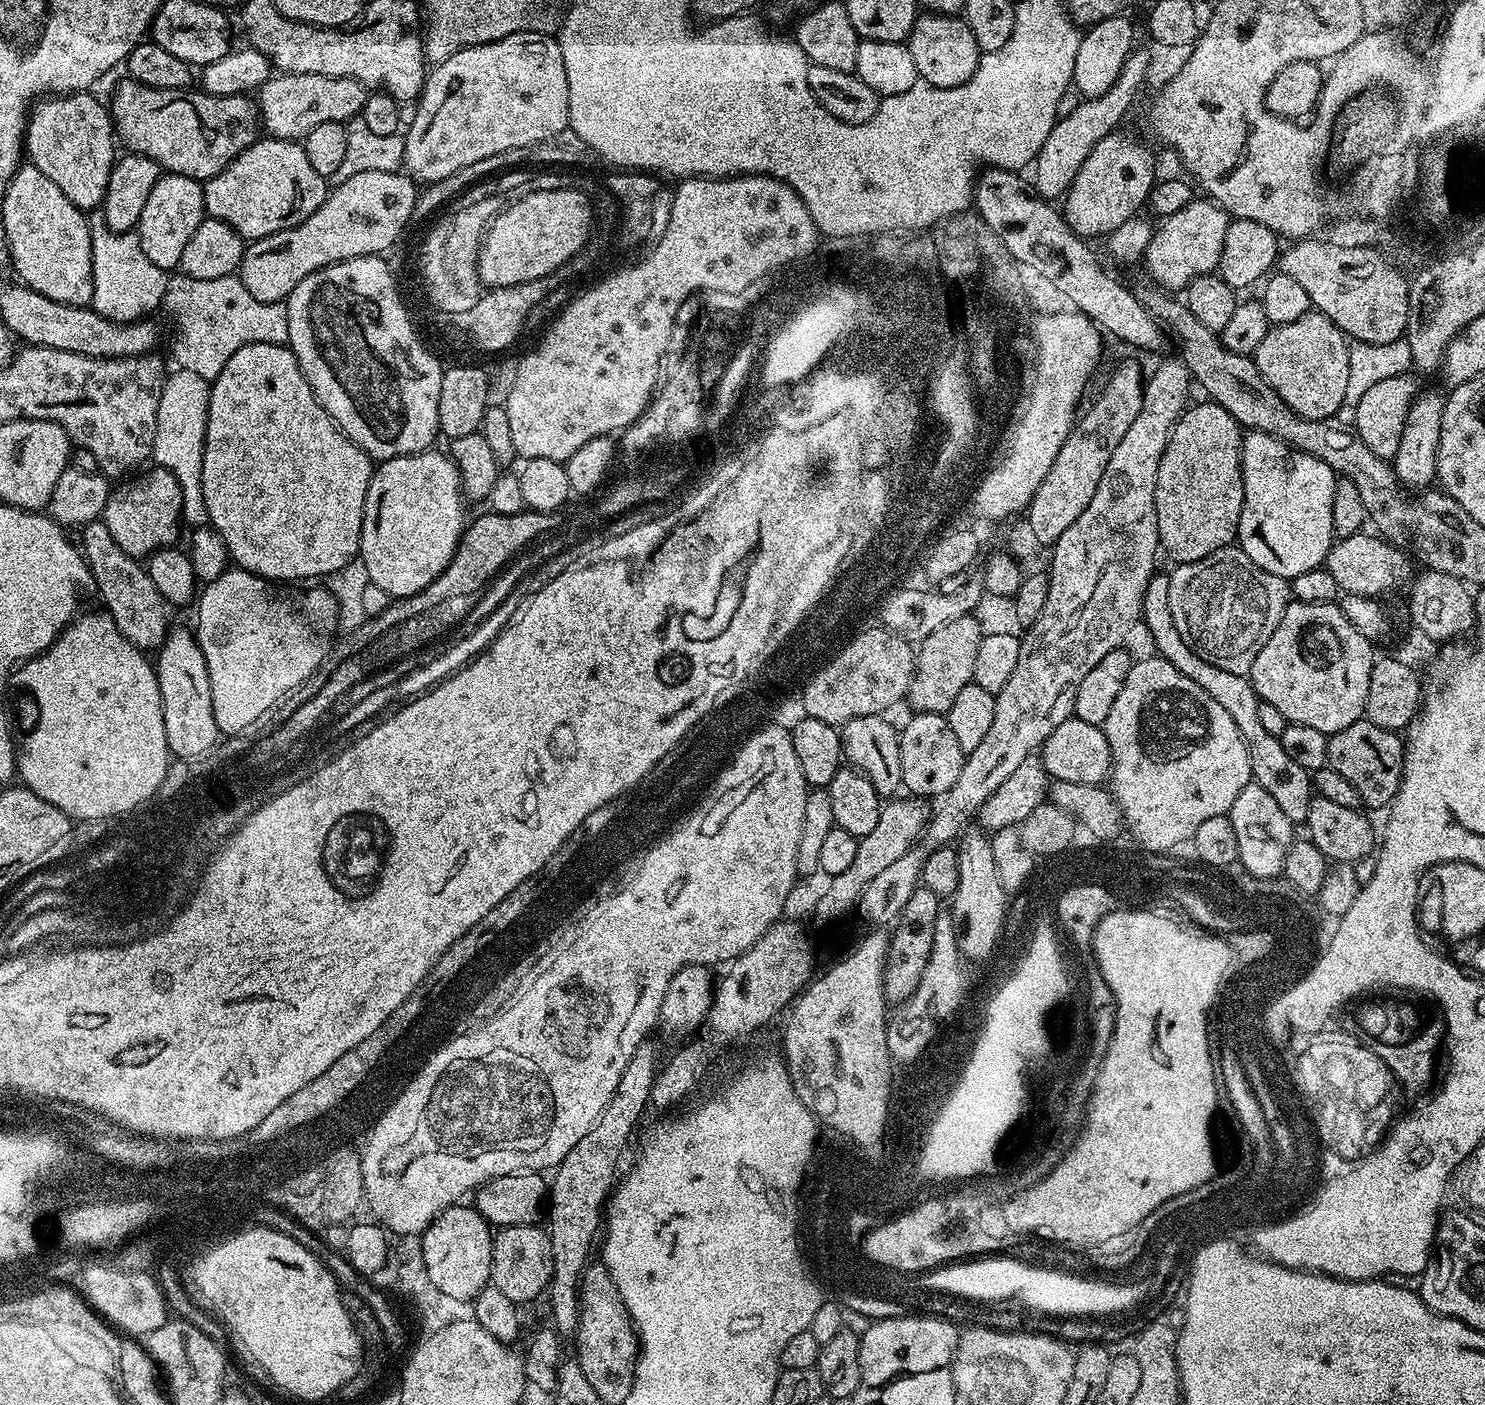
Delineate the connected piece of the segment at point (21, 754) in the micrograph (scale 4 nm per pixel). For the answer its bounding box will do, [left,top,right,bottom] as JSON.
[10,611,170,822]

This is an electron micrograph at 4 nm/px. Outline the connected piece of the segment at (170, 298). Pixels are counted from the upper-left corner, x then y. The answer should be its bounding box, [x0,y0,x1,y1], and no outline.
[161,273,289,382]

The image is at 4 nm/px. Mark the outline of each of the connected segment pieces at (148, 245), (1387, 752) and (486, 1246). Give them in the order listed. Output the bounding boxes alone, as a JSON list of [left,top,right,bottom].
[[134,172,205,270],[1327,718,1405,810],[420,1202,493,1301]]

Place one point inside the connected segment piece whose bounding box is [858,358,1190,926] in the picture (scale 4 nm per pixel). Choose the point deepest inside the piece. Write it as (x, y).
(1101, 564)

